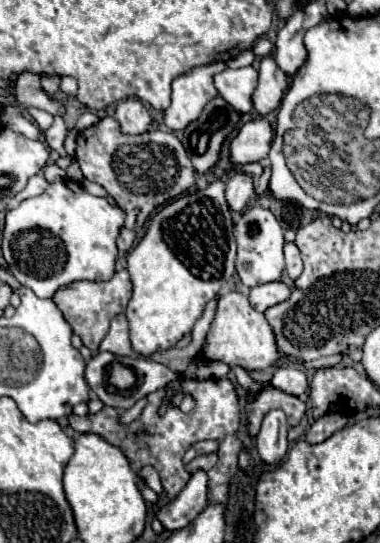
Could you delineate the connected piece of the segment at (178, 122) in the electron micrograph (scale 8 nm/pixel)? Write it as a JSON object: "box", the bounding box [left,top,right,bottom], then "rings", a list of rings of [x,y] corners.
{"box":[164,62,226,130],"rings":[[[224,62],[206,64],[178,76],[172,82],[172,104],[164,112],[164,122],[170,130],[184,130],[190,122],[198,118],[204,106],[218,96],[214,88],[214,74],[226,68]]]}

